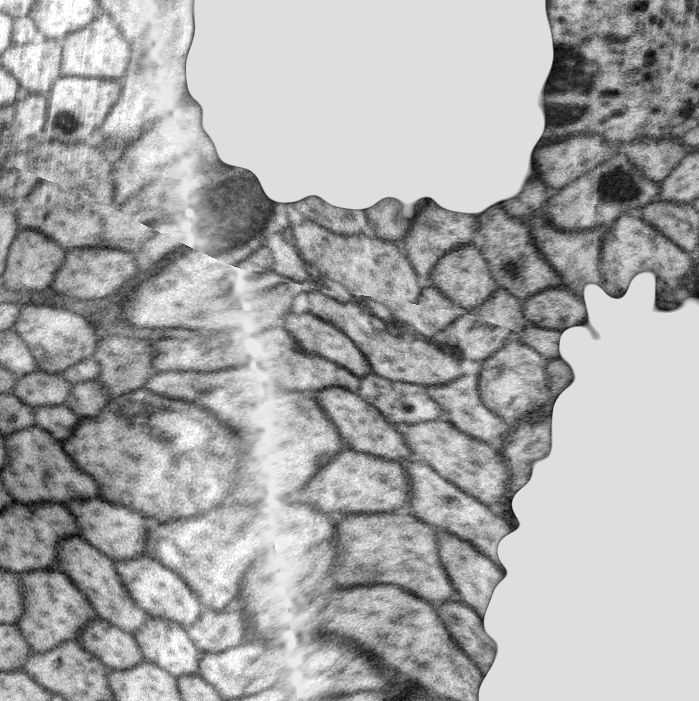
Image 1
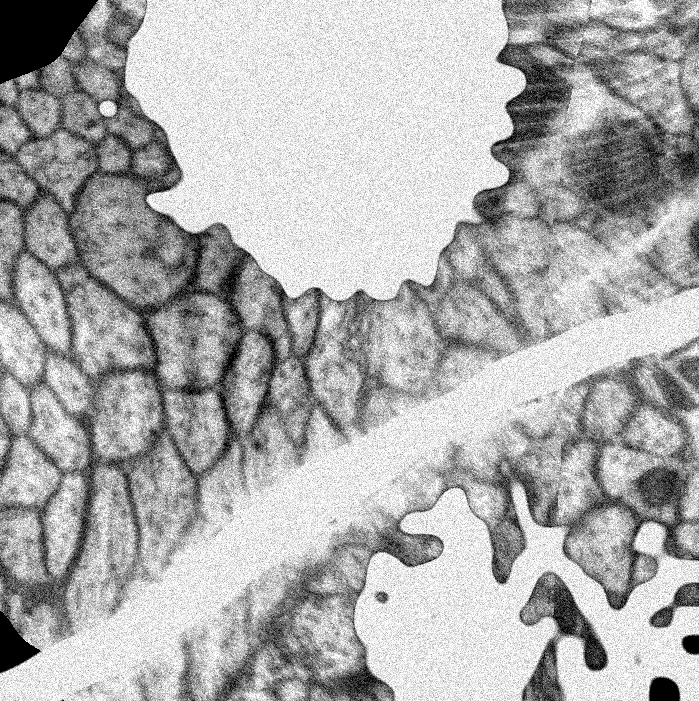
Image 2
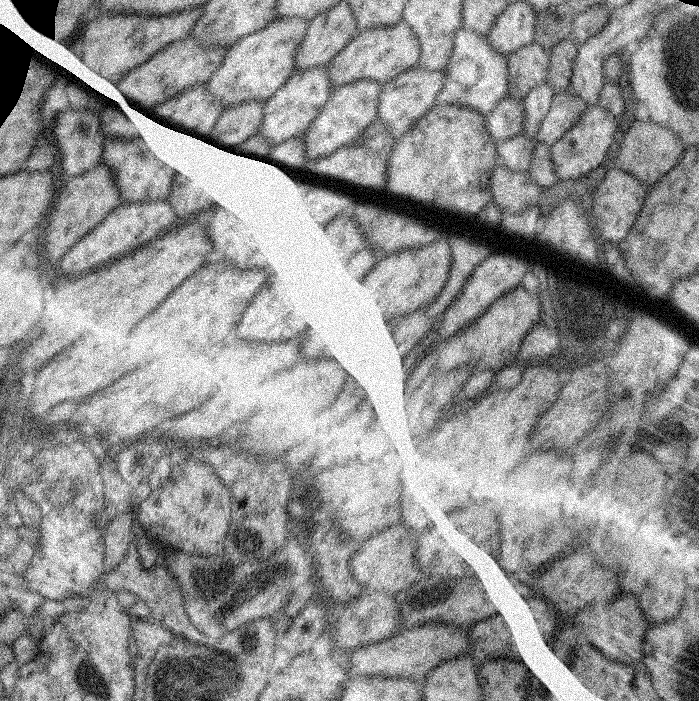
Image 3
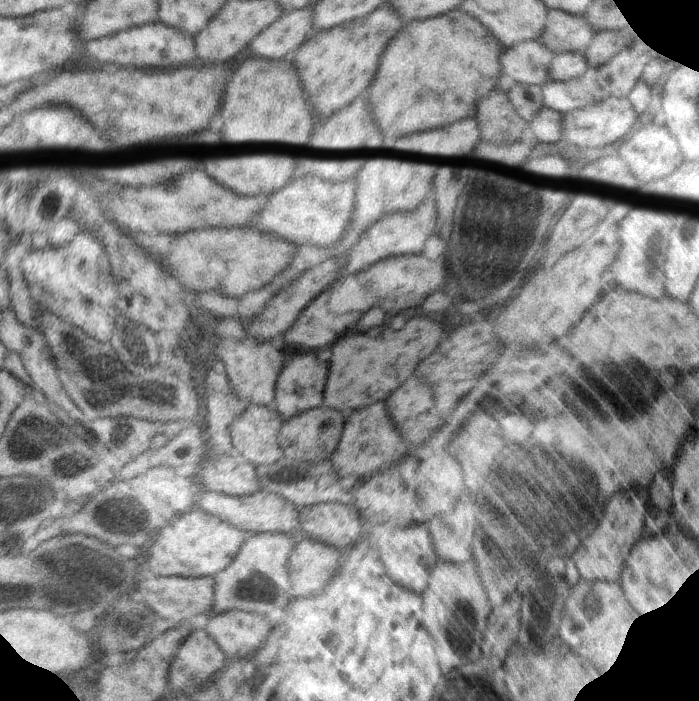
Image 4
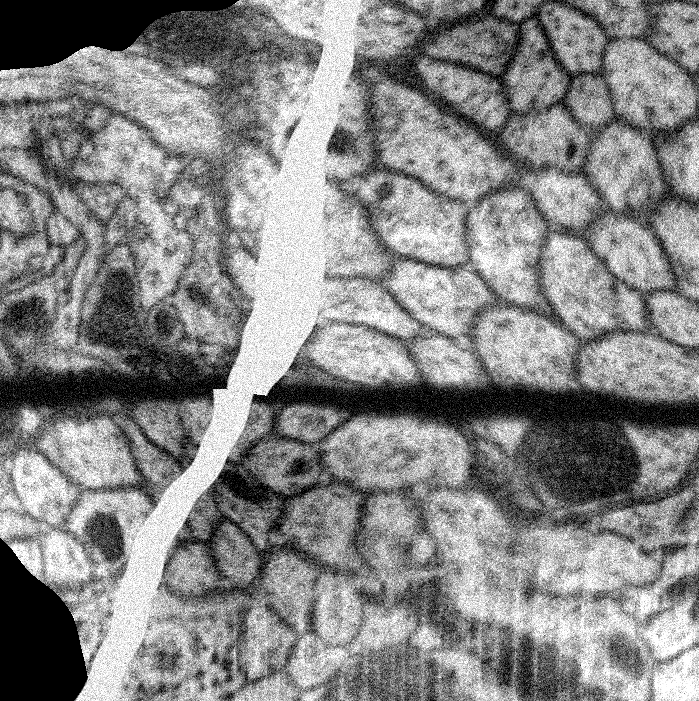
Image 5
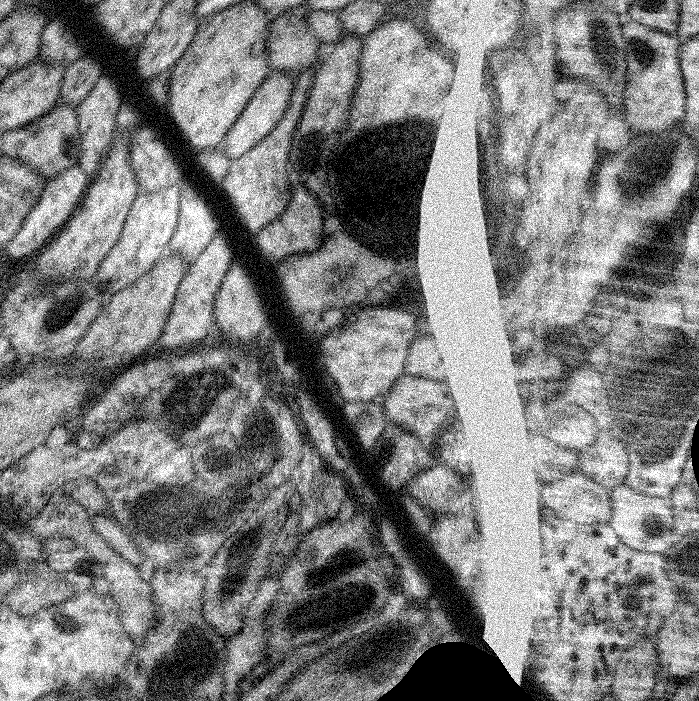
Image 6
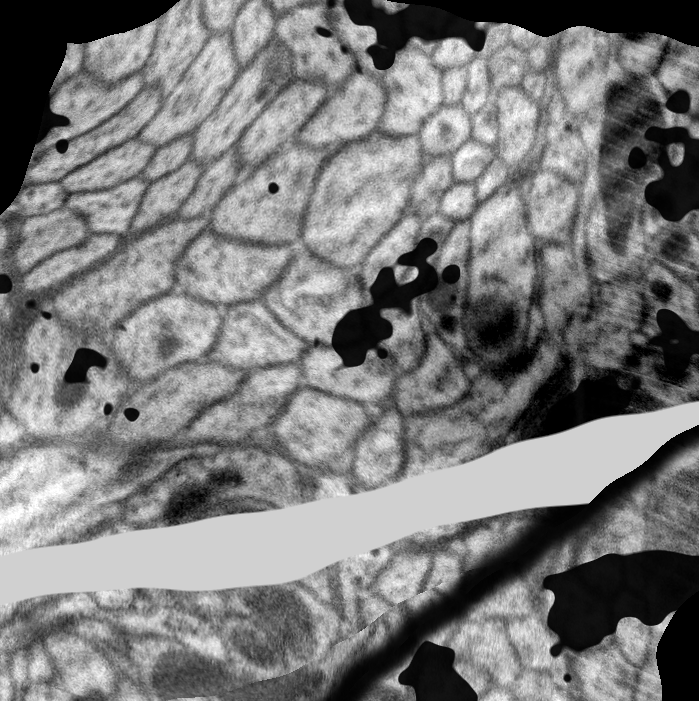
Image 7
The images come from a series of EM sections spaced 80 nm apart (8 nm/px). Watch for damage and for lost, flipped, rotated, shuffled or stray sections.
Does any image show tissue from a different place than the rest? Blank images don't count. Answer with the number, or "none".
none

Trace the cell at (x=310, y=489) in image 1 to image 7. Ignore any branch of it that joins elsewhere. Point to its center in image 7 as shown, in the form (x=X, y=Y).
(x=257, y=339)

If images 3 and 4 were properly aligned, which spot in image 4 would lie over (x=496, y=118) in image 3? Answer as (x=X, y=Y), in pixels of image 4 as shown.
(x=507, y=53)

